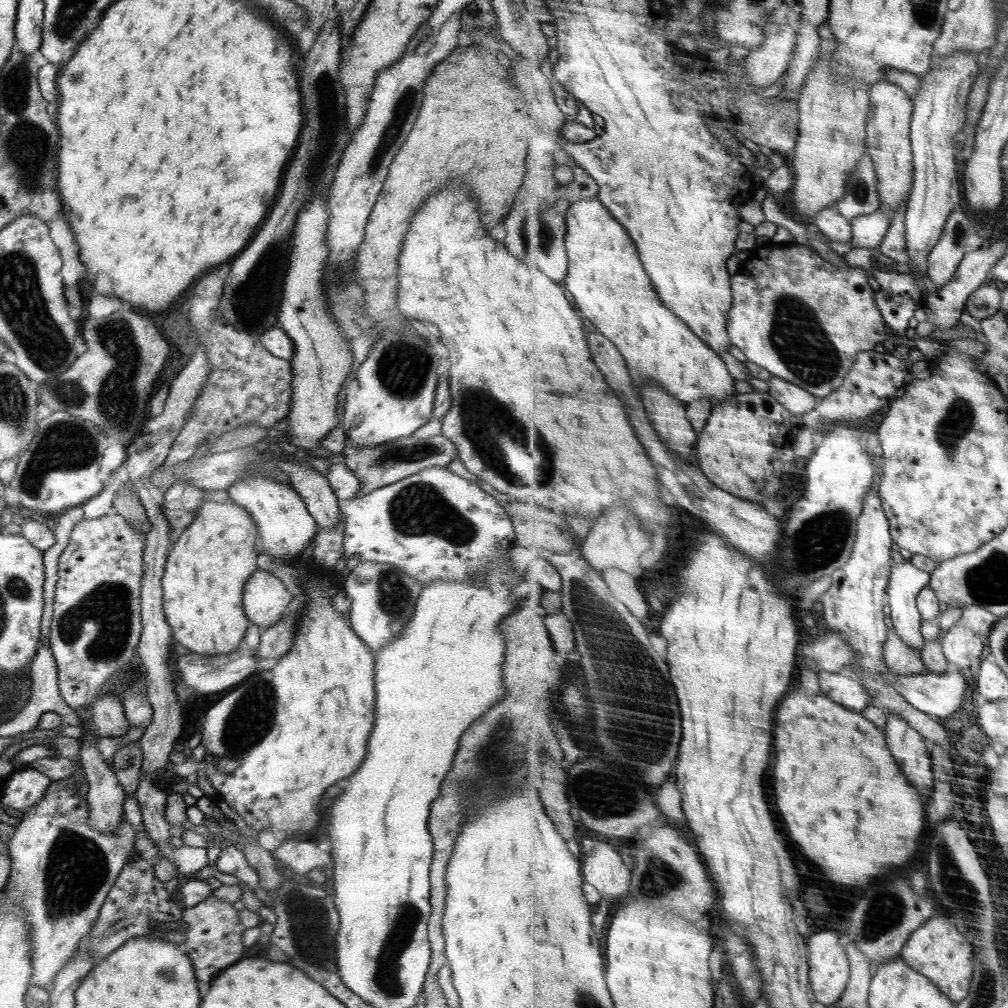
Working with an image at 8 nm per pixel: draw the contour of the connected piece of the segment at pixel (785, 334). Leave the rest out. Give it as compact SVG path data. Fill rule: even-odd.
M760 242L753 254L760 258L766 258L766 260L756 260L746 272L738 272L734 275L733 295L736 300L734 301L733 312L730 313L729 318L729 333L733 338L733 344L740 348L751 362L766 368L773 375L794 382L798 387L808 390L814 397L825 399L826 396L834 394L844 384L845 378L849 376L850 371L858 360L857 356L861 352L874 350L878 344L890 338L888 323L875 301L877 292L874 291L871 285L868 288L860 288L858 286L860 282L856 282L856 267L847 266L842 268L830 264L818 252L814 252L812 247L808 248L808 245L795 243L792 244L792 248L776 248L772 254L770 254L770 249L770 242Z

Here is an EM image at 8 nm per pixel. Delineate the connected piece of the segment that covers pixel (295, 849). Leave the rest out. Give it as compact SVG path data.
M281 839L280 847L271 855L276 862L283 863L297 875L306 876L314 869L331 868L332 854L308 841Z

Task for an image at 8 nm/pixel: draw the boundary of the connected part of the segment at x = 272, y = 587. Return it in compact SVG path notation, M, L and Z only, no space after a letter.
M257 569L244 585L244 612L252 625L268 628L282 618L292 598L280 579Z

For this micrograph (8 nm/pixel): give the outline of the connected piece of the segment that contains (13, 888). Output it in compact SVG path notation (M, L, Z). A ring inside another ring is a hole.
M72 775L65 779L51 781L42 800L30 807L15 826L12 839L8 840L8 854L11 858L11 872L6 895L21 908L21 916L30 925L31 965L30 986L52 990L54 979L86 940L104 900L116 883L127 858L135 852L135 830L125 819L117 832L99 832L89 825L89 810L86 799L79 793L79 782Z

